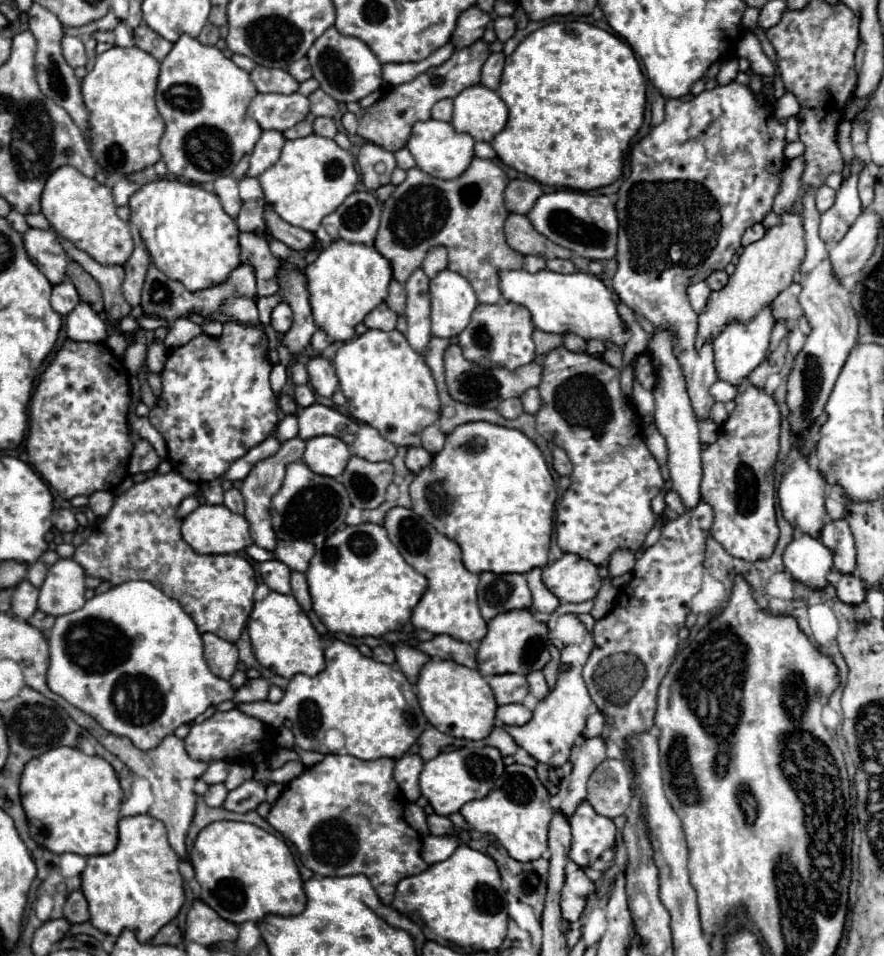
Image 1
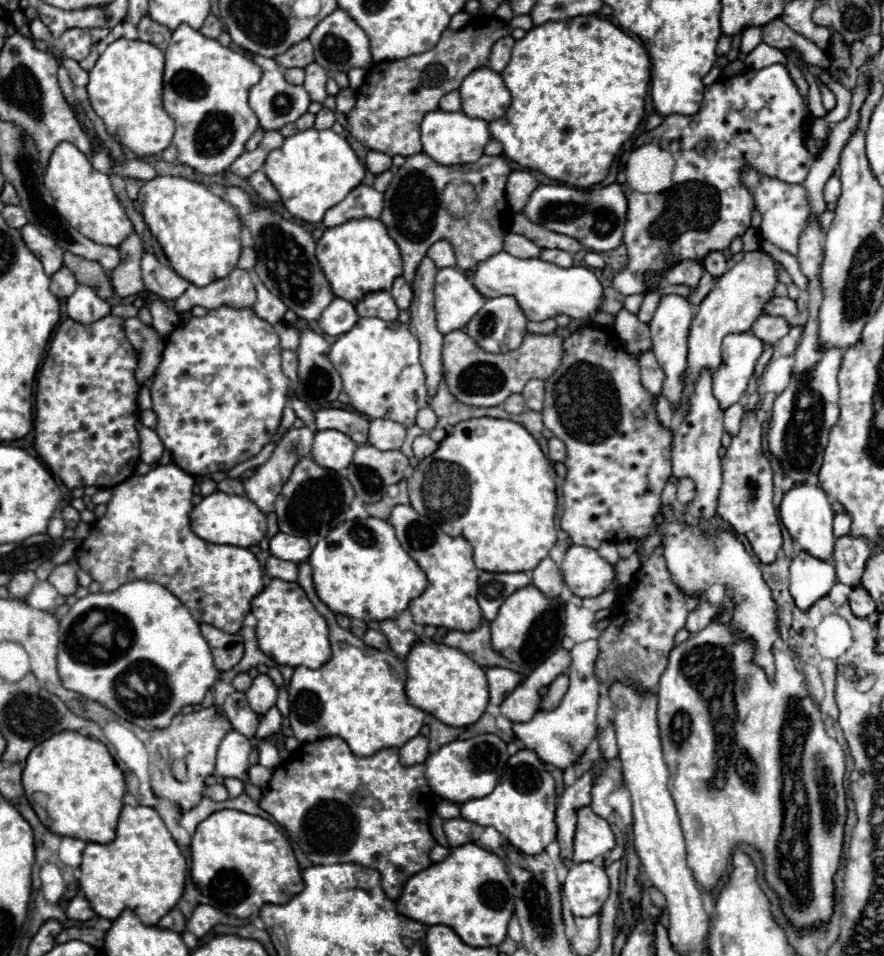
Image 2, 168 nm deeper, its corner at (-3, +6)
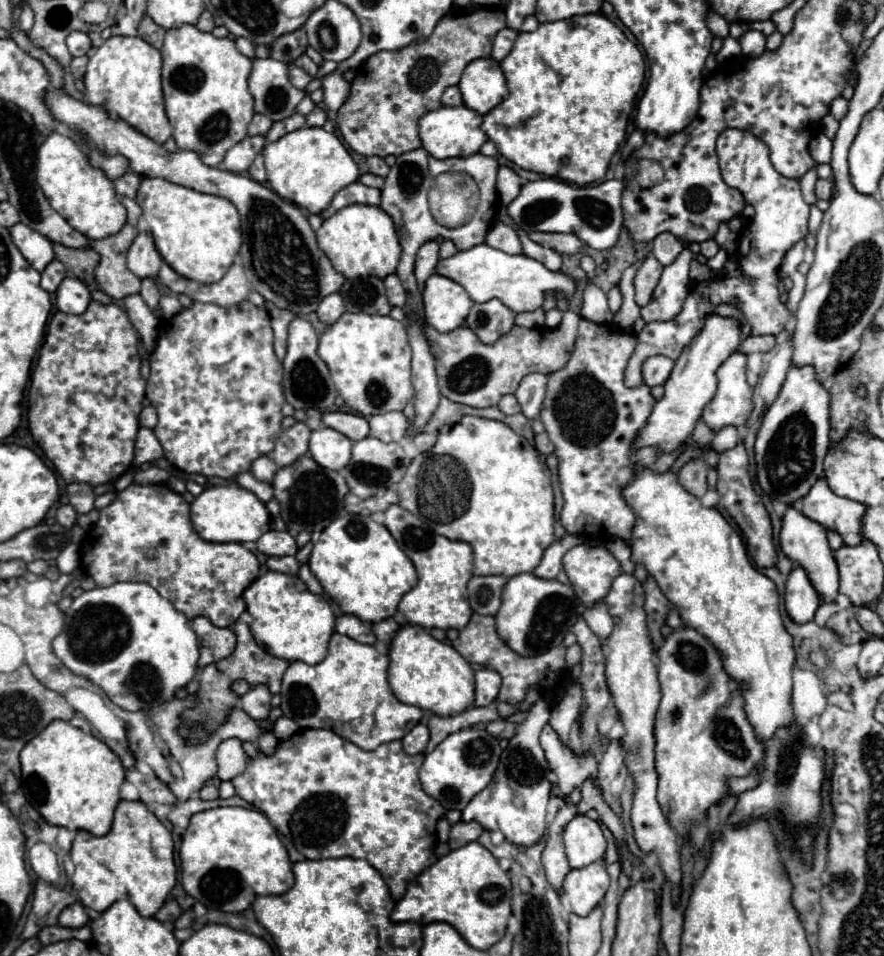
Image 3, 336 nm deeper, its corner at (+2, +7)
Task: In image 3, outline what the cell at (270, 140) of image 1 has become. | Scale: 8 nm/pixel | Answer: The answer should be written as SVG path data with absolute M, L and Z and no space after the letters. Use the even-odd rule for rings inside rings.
M253 136L253 138L241 140L239 144L235 144L235 146L225 154L225 160L223 160L221 168L231 170L231 172L237 172L237 174L247 172L249 166L253 164L255 156L257 156L259 152L263 152L265 144L267 144L265 136Z

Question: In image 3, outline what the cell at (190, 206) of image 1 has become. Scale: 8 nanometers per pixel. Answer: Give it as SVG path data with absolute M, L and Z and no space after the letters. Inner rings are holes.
M143 178L135 200L143 208L143 218L159 254L177 274L203 284L223 278L241 246L239 214L229 200L201 194L163 178Z

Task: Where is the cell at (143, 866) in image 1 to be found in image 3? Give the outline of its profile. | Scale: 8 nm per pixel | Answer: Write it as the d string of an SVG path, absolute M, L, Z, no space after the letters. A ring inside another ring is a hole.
M121 800L115 808L115 820L109 834L97 838L79 830L69 854L75 864L75 874L71 876L73 890L83 906L97 912L105 912L119 898L131 898L139 914L151 918L165 904L177 882L171 832L143 802Z

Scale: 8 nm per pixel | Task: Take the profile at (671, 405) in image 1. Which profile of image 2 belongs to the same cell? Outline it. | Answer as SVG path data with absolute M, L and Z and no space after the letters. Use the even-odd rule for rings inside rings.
M662 295L658 309L650 321L650 333L652 333L652 353L656 355L658 363L662 365L666 379L664 379L664 387L662 387L662 395L668 395L668 401L672 403L672 407L678 411L680 405L680 391L684 389L684 367L686 367L686 355L688 355L688 331L690 331L690 323L694 317L694 307L690 305L690 301L682 295Z

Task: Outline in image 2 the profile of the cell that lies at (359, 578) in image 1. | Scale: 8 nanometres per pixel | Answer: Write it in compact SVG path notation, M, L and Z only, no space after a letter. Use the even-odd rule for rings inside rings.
M376 517L340 523L312 549L310 565L318 597L334 613L362 621L396 619L428 585L424 571L398 543L394 527Z

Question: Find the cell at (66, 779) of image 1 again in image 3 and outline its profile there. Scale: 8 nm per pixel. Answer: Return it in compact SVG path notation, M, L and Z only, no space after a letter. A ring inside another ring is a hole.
M63 720L51 722L21 750L21 790L25 792L33 808L45 818L45 822L53 826L63 826L69 830L87 830L89 834L105 836L111 828L115 806L121 800L119 788L123 780L125 770L121 766L121 760L107 748L107 744Z

